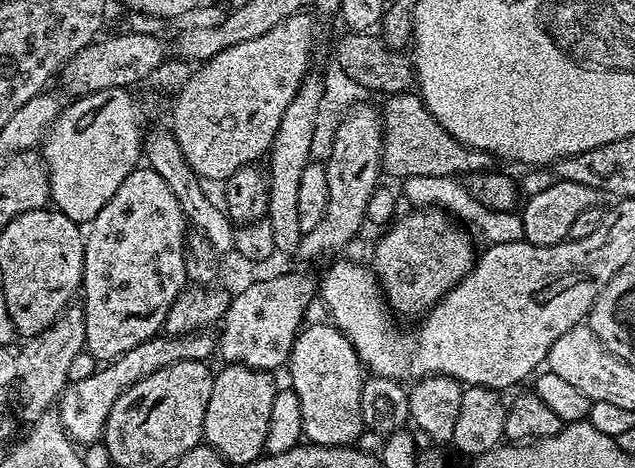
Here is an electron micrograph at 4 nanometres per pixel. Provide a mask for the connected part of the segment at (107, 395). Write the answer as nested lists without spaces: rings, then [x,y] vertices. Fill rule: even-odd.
[[[195,330],[192,334],[156,336],[147,342],[142,342],[137,348],[125,352],[120,358],[113,358],[110,362],[100,365],[85,380],[70,383],[59,395],[57,403],[59,420],[68,437],[75,444],[100,441],[109,412],[123,390],[137,384],[137,380],[174,362],[207,362],[210,354],[214,355],[217,350],[216,339],[212,335],[210,338],[209,335],[207,330]]]

